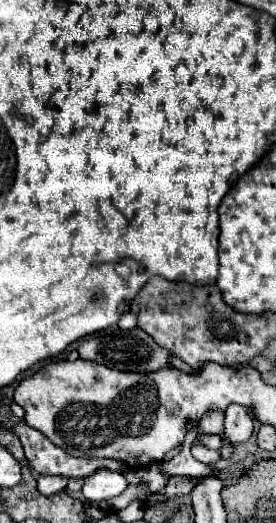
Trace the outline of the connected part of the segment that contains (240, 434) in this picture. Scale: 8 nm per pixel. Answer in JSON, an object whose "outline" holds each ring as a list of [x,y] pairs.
{"outline":[[[230,405],[224,413],[224,437],[232,443],[248,441],[254,431],[254,415],[250,415],[250,409],[242,405]]]}

